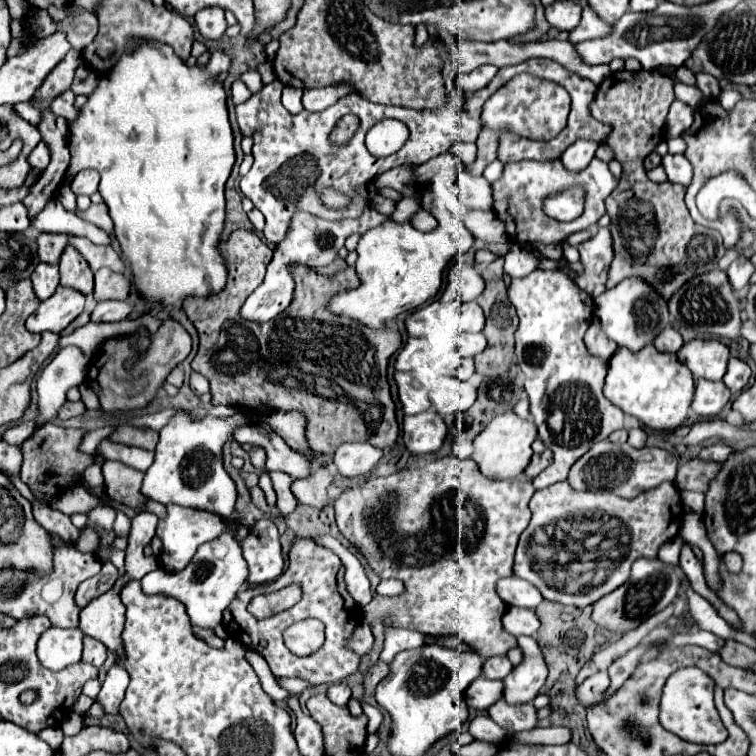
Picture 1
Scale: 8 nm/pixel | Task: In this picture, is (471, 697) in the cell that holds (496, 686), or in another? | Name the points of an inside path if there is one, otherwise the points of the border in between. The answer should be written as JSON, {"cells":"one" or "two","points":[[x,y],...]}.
{"cells":"one","points":[[481,686]]}

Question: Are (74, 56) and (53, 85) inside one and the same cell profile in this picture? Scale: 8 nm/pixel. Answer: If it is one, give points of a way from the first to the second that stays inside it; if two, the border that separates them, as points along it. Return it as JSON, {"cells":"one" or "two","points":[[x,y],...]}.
{"cells":"one","points":[[60,71]]}

